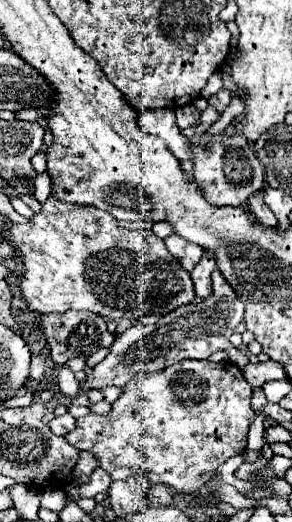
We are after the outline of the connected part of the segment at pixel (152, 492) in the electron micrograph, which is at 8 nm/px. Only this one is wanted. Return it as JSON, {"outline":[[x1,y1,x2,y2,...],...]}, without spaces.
{"outline":[[162,483,151,484,148,491,148,497,154,506,170,506,174,497,170,488]]}

